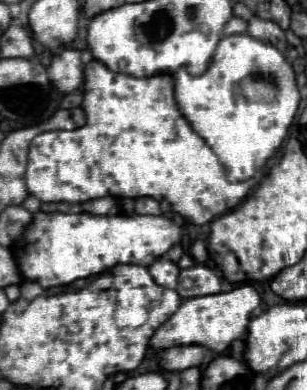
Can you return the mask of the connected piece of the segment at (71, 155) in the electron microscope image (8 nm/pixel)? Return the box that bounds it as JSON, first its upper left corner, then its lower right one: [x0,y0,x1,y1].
[26,61,256,225]

